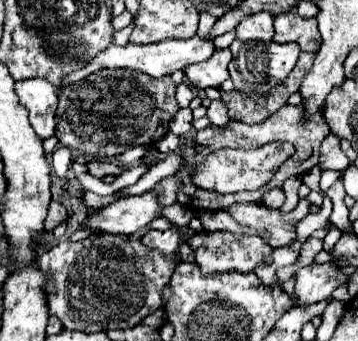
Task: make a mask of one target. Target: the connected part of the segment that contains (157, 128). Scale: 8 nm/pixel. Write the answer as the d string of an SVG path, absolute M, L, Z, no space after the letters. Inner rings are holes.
M103 69L59 91L55 135L61 145L77 153L109 159L137 145L155 145L167 135L177 111L175 83L171 79L155 79L131 69ZM141 89L149 95L141 95Z

